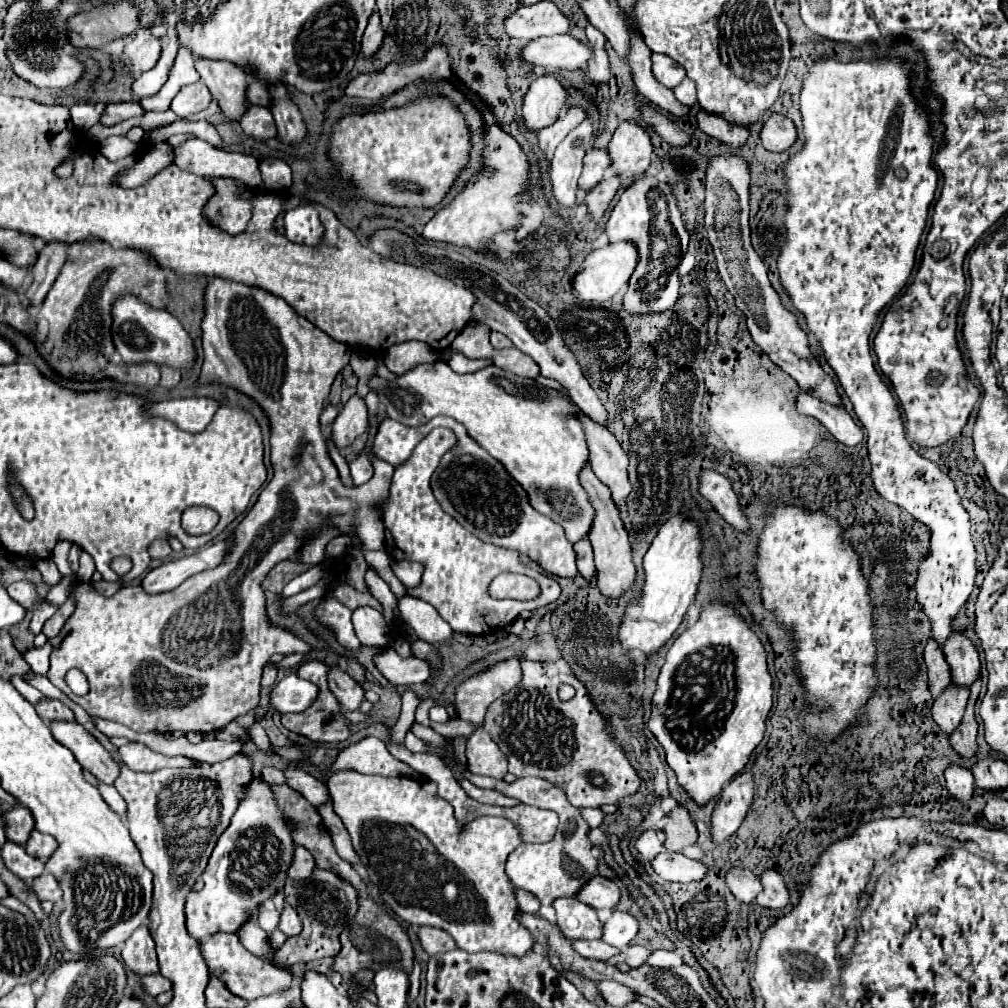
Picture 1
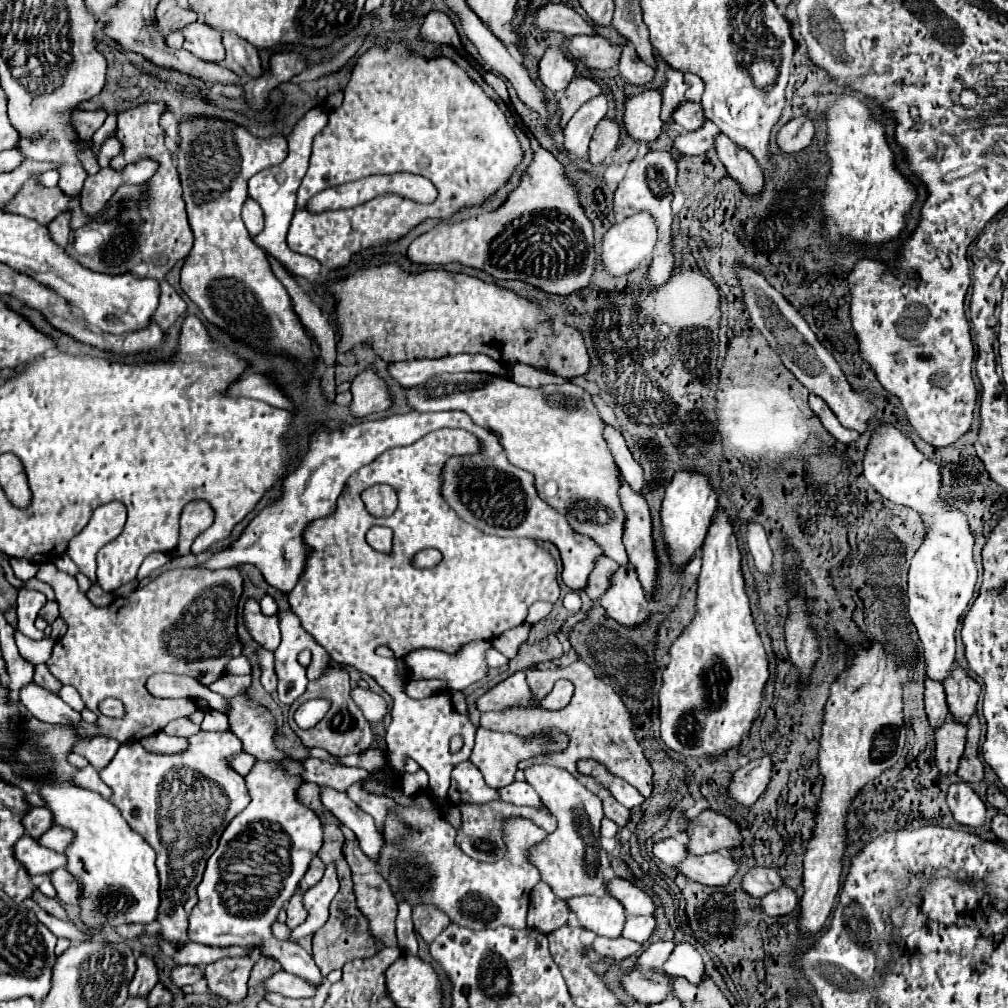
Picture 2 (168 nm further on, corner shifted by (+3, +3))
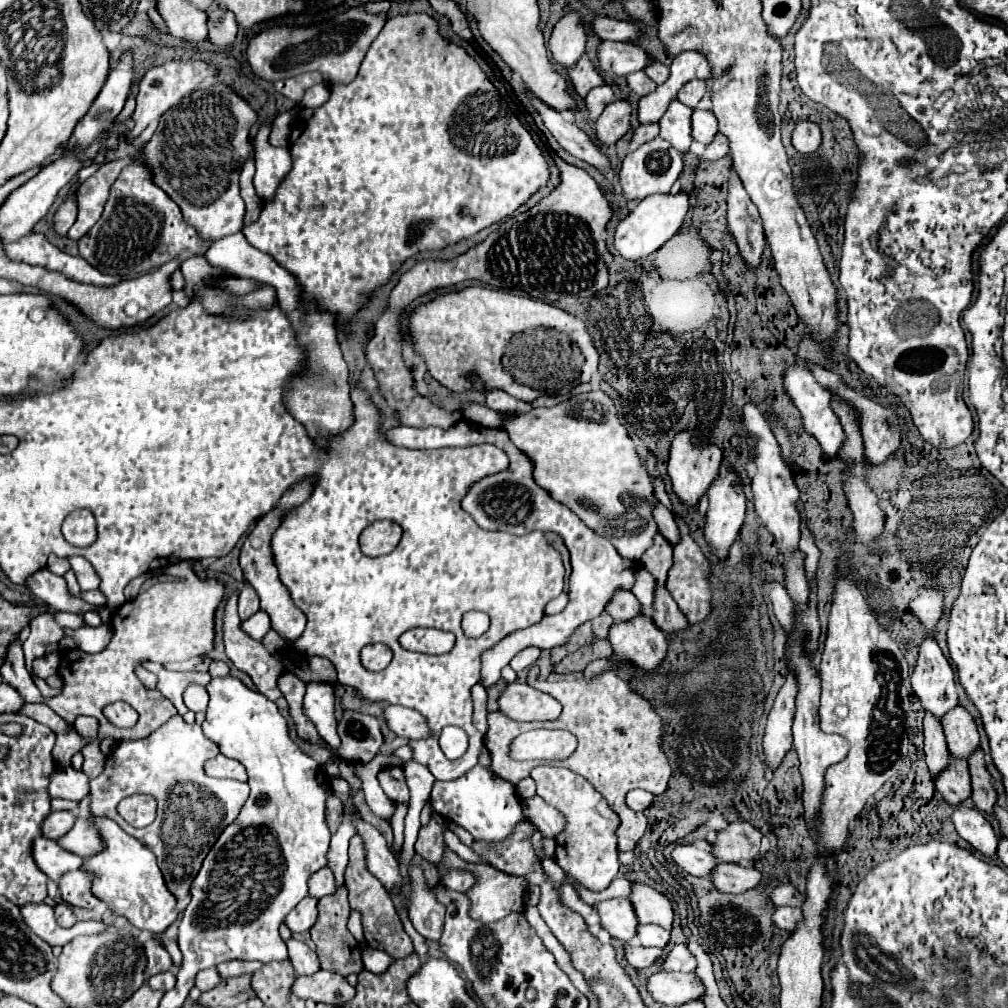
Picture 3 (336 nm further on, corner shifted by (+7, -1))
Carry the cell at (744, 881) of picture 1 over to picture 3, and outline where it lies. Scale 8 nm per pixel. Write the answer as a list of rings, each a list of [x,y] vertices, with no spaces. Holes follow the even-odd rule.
[[[784,883],[784,885],[778,885],[774,887],[772,895],[770,895],[770,901],[774,905],[792,905],[792,907],[800,907],[802,905],[802,893],[792,887],[790,883]]]

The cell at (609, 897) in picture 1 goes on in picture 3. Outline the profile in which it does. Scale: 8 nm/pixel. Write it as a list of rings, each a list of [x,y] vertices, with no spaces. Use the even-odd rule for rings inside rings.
[[[634,883],[632,891],[628,895],[628,901],[632,903],[638,923],[654,923],[664,929],[670,929],[674,911],[670,907],[670,901],[658,893],[656,889],[644,885],[644,883]]]

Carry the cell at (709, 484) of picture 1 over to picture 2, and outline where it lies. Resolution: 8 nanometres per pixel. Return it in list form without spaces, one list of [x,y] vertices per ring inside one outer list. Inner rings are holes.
[[[750,523],[748,527],[748,549],[754,557],[754,565],[760,573],[766,573],[766,575],[772,575],[774,573],[774,567],[772,567],[772,549],[768,545],[768,539],[766,539],[766,533],[762,529],[762,525],[756,525],[756,523]]]

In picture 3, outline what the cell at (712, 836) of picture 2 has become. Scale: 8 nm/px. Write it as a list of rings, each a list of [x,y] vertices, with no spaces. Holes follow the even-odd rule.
[[[744,821],[728,823],[726,829],[716,831],[714,841],[710,843],[714,849],[714,857],[726,863],[754,861],[760,855],[760,831]]]

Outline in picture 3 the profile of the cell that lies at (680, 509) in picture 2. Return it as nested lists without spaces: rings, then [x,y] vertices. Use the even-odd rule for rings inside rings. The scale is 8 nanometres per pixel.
[[[680,433],[670,447],[670,459],[668,459],[668,477],[672,483],[672,491],[674,495],[680,499],[680,503],[688,509],[696,509],[696,505],[700,503],[702,495],[708,493],[710,485],[718,479],[720,473],[720,465],[722,465],[722,453],[718,447],[714,445],[706,445],[706,447],[696,447],[692,437],[688,433]]]

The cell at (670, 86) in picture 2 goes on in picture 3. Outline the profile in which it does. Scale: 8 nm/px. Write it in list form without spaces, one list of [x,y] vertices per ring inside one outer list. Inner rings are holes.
[[[674,99],[670,107],[666,109],[666,113],[662,115],[662,119],[658,121],[660,137],[668,141],[674,149],[678,149],[680,153],[686,153],[692,143],[690,115],[692,115],[692,109]]]

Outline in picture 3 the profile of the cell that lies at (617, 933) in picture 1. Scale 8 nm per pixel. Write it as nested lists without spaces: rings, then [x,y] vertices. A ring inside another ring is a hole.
[[[638,925],[636,939],[644,947],[658,947],[658,949],[662,949],[668,943],[668,939],[670,939],[670,931],[662,929],[658,925]]]

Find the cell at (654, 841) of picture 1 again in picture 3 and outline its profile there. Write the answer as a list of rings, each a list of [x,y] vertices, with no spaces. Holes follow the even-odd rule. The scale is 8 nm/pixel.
[[[697,840],[690,844],[676,845],[672,849],[672,861],[688,875],[696,875],[696,877],[708,877],[710,869],[714,869],[714,865],[718,861],[714,861],[714,855],[710,853],[709,842]]]

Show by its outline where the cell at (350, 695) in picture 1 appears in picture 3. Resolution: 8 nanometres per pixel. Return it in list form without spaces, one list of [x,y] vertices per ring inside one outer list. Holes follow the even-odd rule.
[[[388,705],[384,707],[384,719],[388,727],[406,739],[420,739],[426,737],[428,729],[424,723],[424,717],[408,707],[398,707],[398,705]]]

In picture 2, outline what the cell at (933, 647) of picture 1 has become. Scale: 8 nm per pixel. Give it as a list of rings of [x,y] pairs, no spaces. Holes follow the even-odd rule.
[[[926,679],[926,693],[924,693],[924,703],[926,703],[926,715],[930,721],[930,727],[936,731],[938,727],[944,725],[948,717],[948,705],[946,705],[946,693],[944,687],[936,681]]]

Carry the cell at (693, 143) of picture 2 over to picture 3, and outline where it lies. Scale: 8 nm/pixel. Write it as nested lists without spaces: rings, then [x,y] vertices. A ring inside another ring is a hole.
[[[716,133],[714,141],[710,145],[706,145],[706,151],[704,151],[704,155],[700,155],[700,159],[702,161],[714,161],[714,159],[724,157],[726,153],[728,153],[728,141],[722,133]]]

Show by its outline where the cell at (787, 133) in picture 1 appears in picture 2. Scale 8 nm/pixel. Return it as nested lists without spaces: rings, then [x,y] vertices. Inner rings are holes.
[[[796,117],[786,123],[778,133],[778,145],[786,153],[802,151],[812,143],[814,137],[814,123],[808,117]]]

